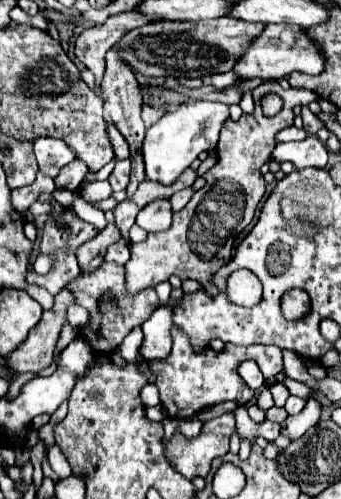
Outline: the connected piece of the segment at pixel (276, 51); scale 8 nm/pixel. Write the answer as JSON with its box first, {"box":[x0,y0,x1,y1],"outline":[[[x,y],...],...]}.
{"box":[235,25,325,79],"outline":[[[267,25],[259,41],[255,41],[251,49],[245,53],[245,57],[239,59],[239,65],[235,65],[235,71],[243,79],[255,79],[255,77],[281,79],[293,71],[319,75],[323,73],[323,69],[325,69],[325,51],[321,43],[311,39],[307,31],[303,31],[297,25]]]}

